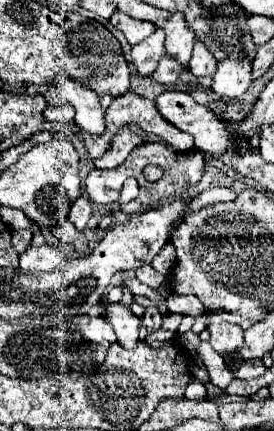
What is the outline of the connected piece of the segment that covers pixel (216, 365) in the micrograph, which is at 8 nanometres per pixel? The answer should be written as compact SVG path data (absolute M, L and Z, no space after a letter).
M201 342L199 350L197 350L199 358L203 360L203 364L207 366L207 372L209 372L209 378L211 378L211 384L219 386L219 388L227 388L233 380L233 374L229 372L229 368L225 366L223 358L213 350L213 346L209 342Z

